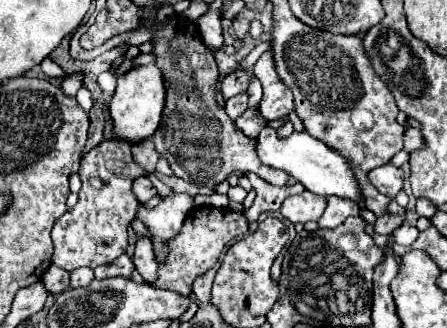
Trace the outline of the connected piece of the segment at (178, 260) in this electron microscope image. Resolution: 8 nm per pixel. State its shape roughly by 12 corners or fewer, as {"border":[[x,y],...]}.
{"border":[[192,209],[154,287],[182,297],[212,269],[244,213]]}

